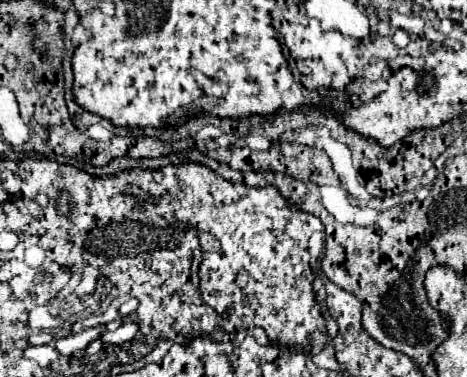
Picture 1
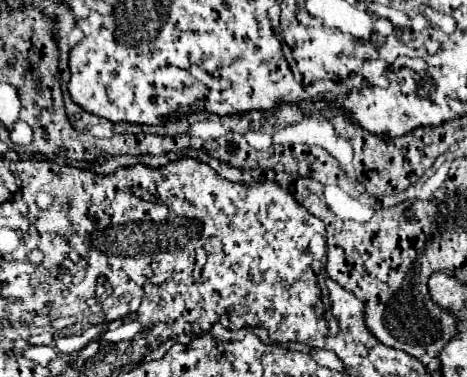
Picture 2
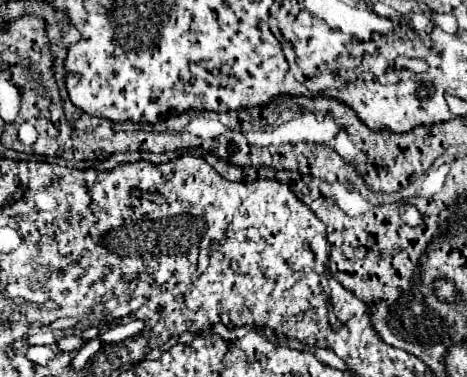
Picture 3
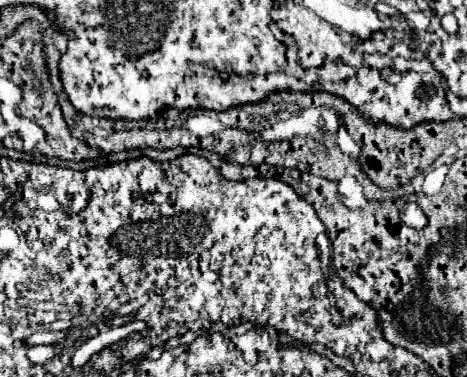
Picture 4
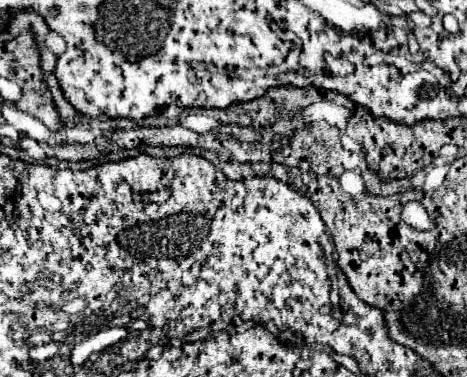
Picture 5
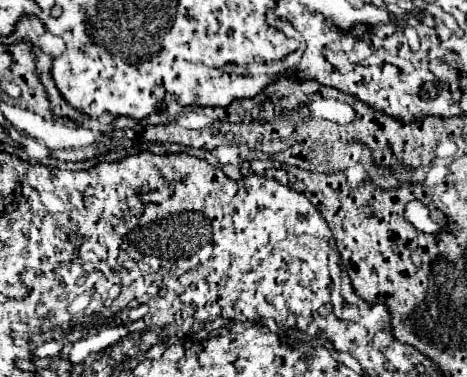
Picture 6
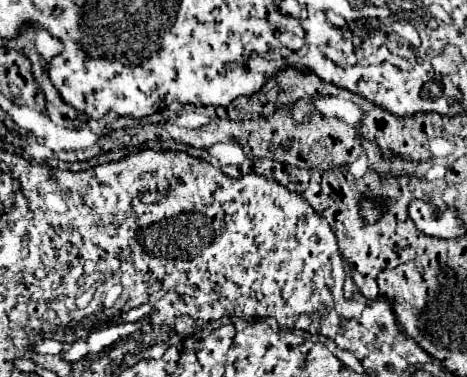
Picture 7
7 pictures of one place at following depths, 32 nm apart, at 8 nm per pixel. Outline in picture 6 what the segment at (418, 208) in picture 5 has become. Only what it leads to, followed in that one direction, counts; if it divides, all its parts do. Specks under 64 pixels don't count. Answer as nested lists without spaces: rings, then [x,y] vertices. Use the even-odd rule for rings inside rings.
[[[420,200],[408,202],[406,216],[408,216],[408,222],[412,222],[414,228],[420,230],[420,232],[430,232],[430,234],[450,232],[450,220],[448,220],[448,218],[442,218],[440,222],[434,222],[434,220],[430,218],[428,206],[424,206]]]

